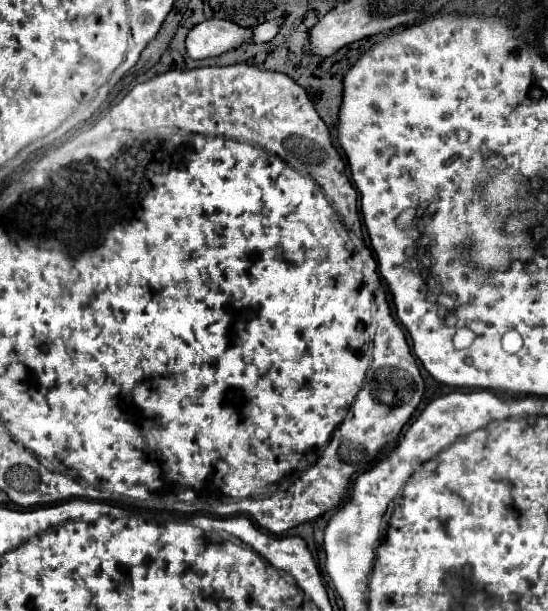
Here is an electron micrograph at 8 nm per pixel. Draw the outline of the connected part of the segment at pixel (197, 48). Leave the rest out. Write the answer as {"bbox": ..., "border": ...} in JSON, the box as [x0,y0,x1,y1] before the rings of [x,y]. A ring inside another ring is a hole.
{"bbox":[186,19,252,59],"border":[[[208,19],[196,25],[186,37],[186,49],[192,59],[218,57],[244,43],[250,43],[252,29],[238,27],[232,21]]]}

